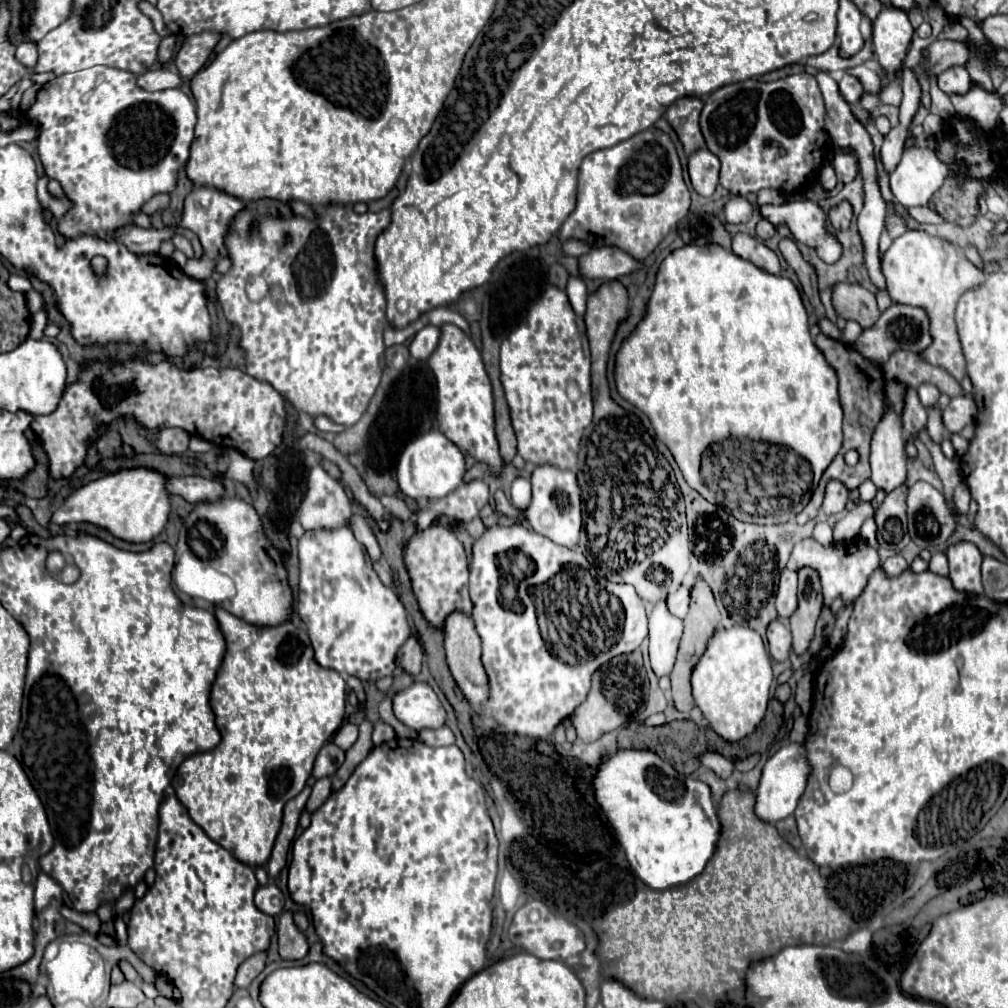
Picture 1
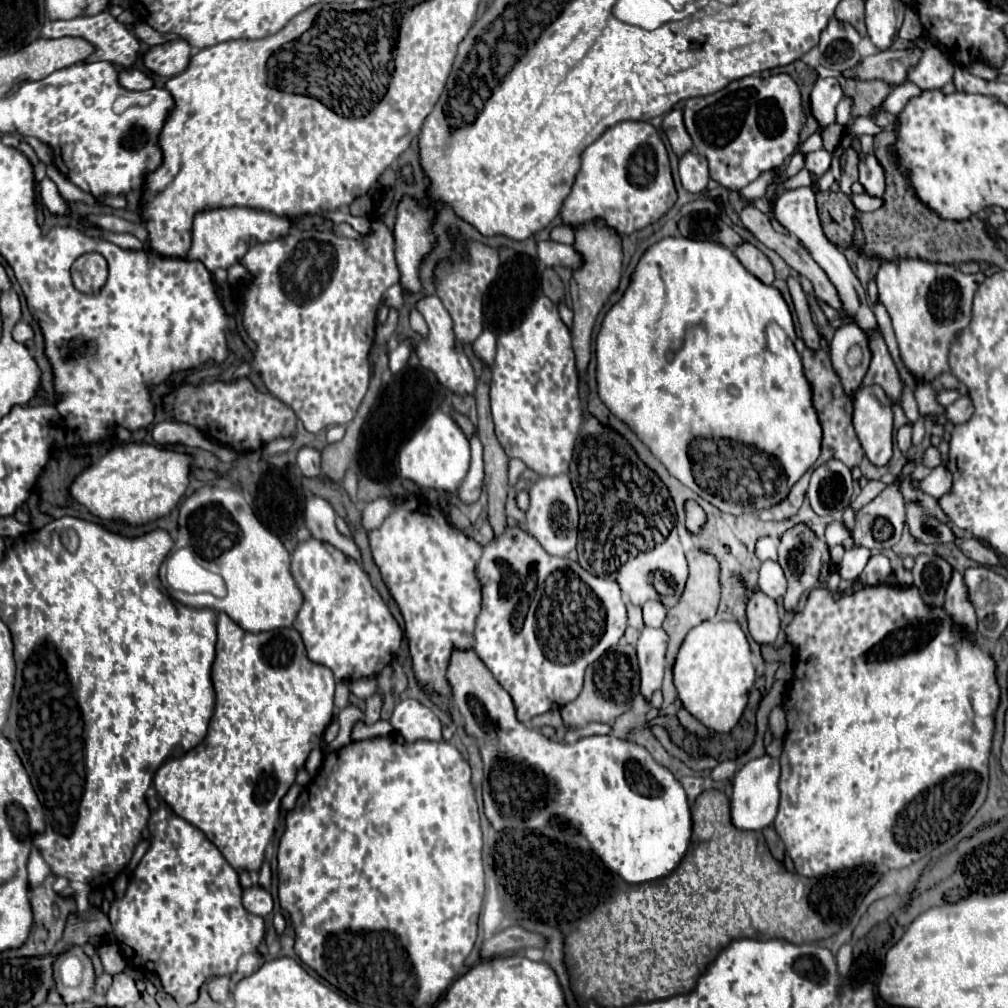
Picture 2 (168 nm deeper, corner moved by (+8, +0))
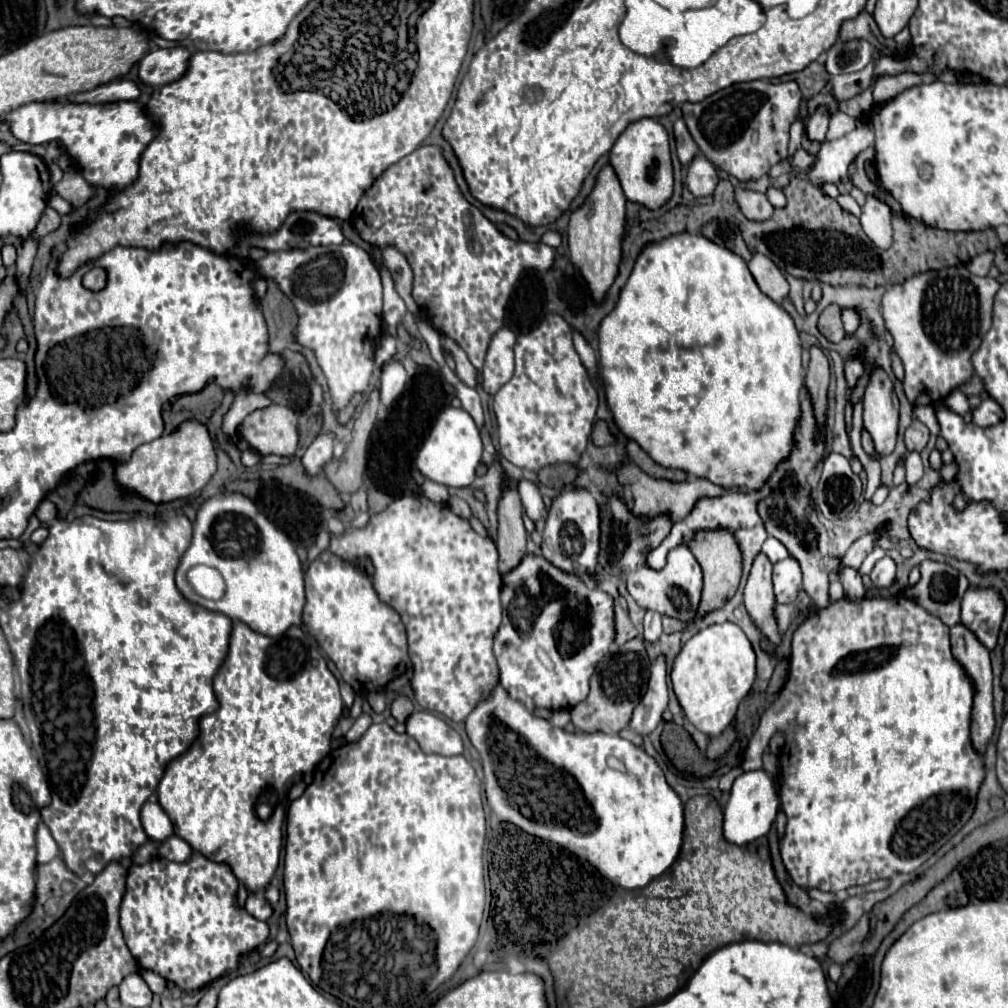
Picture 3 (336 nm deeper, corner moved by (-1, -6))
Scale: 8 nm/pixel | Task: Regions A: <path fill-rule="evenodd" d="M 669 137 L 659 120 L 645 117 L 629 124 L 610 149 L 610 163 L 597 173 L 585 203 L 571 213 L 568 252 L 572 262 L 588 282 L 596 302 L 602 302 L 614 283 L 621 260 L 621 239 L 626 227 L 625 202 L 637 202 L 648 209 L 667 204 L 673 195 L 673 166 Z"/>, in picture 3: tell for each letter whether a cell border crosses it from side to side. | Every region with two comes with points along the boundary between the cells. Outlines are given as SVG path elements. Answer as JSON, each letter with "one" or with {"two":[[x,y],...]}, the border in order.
{"A":{"two":[[610,163],[622,191],[628,199]]}}

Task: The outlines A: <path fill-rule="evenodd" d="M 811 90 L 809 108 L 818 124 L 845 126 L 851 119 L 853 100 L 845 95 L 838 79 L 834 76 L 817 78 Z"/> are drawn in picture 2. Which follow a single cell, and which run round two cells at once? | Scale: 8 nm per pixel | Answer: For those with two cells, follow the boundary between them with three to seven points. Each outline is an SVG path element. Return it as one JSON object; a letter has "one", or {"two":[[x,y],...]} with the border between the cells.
{"A":{"two":[[844,94],[835,106],[835,122]]}}

